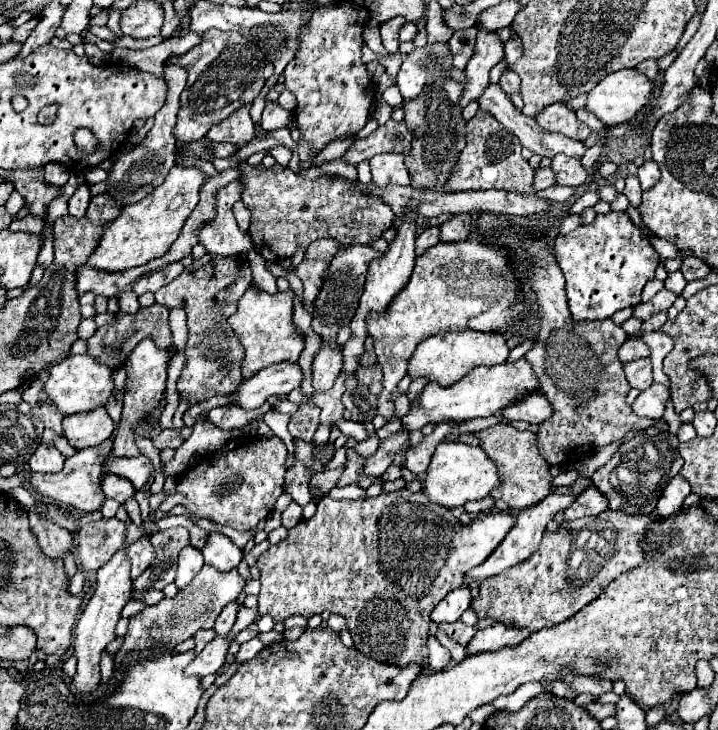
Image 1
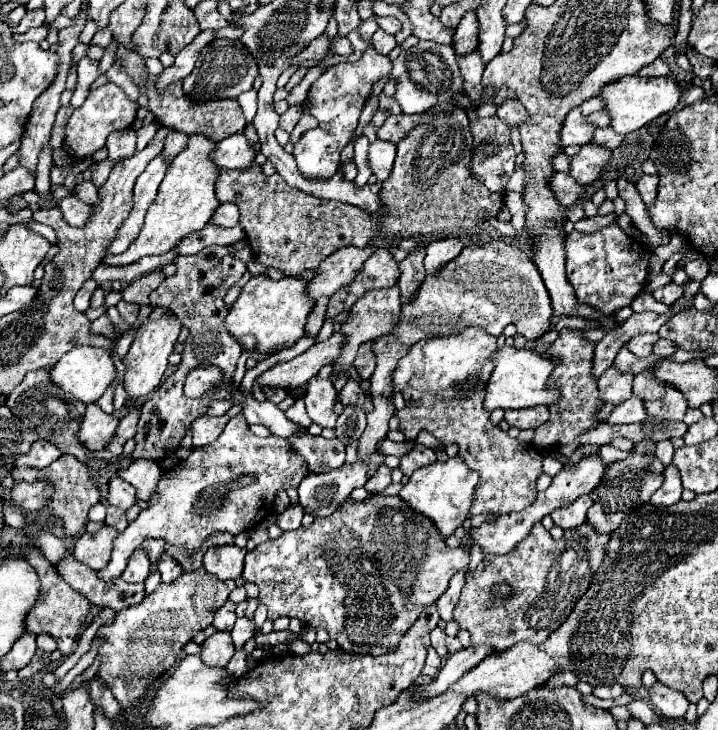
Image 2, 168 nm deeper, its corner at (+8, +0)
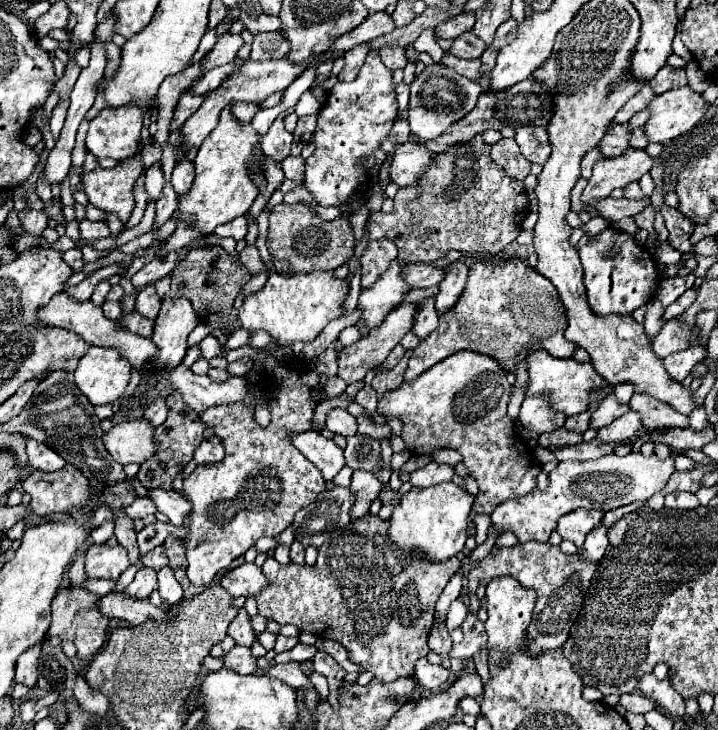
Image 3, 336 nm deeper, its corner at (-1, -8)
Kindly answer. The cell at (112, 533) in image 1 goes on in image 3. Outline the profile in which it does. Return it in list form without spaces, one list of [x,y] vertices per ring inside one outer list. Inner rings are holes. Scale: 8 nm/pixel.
[[[90,546],[86,552],[86,574],[90,578],[110,578],[118,580],[118,576],[128,568],[126,548],[116,546]]]

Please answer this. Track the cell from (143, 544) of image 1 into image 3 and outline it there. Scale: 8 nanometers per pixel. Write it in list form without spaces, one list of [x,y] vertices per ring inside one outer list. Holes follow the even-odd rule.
[[[140,568],[136,572],[136,578],[130,582],[130,586],[124,592],[134,598],[148,598],[154,590],[156,590],[156,570]]]

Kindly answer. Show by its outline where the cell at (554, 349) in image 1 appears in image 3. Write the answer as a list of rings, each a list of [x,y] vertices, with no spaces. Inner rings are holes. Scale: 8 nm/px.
[[[564,426],[550,432],[550,434],[542,434],[538,438],[538,444],[544,446],[544,448],[564,448],[564,446],[572,446],[572,444],[578,444],[578,442],[582,442],[582,434],[568,430]]]

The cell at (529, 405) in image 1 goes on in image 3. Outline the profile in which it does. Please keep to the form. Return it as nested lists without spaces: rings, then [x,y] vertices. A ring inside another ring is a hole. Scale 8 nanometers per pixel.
[[[528,398],[522,402],[518,420],[526,430],[544,434],[544,432],[554,432],[556,428],[560,428],[566,416],[550,410],[550,406],[542,398]]]

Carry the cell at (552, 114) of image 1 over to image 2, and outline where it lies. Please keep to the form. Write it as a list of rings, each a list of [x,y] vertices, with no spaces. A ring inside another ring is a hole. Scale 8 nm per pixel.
[[[573,108],[573,112],[569,112],[561,128],[561,144],[563,146],[571,146],[571,144],[585,146],[593,140],[593,132],[595,132],[595,126],[583,118],[579,108]]]

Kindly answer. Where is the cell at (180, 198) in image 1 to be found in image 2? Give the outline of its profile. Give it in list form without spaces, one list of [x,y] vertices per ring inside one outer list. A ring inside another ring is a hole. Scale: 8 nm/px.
[[[201,134],[189,136],[189,144],[187,144],[185,152],[181,152],[181,156],[177,156],[177,160],[173,160],[173,164],[169,166],[163,182],[161,182],[161,188],[157,192],[157,198],[153,200],[153,204],[147,210],[141,234],[129,246],[129,250],[123,252],[121,256],[107,256],[103,260],[107,266],[127,266],[127,264],[141,260],[143,256],[165,254],[187,234],[201,230],[209,222],[209,218],[213,216],[213,212],[219,206],[217,196],[215,196],[215,182],[221,172],[219,166],[209,158],[209,154],[213,150],[215,150],[213,140],[209,140]]]

